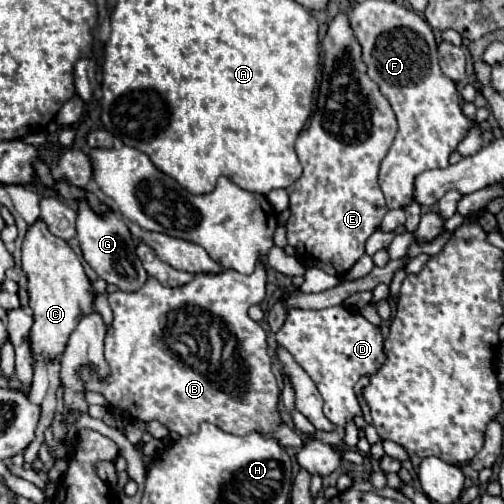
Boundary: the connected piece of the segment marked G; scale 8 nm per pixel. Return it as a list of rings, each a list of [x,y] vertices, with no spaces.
[[[79,201],[79,217],[77,217],[77,239],[83,251],[85,261],[95,269],[95,273],[107,281],[117,285],[125,293],[139,291],[147,281],[147,271],[143,269],[139,257],[135,255],[135,243],[127,229],[127,221],[115,213],[97,215],[83,201]]]

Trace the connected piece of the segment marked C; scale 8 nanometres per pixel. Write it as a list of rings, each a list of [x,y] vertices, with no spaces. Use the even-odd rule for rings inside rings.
[[[37,219],[27,229],[23,241],[23,271],[27,273],[29,305],[33,309],[35,319],[29,333],[31,349],[33,353],[43,353],[45,359],[55,359],[63,353],[65,343],[73,327],[77,327],[81,315],[95,309],[93,307],[95,293],[91,293],[91,283],[69,243],[49,233],[43,219]]]

